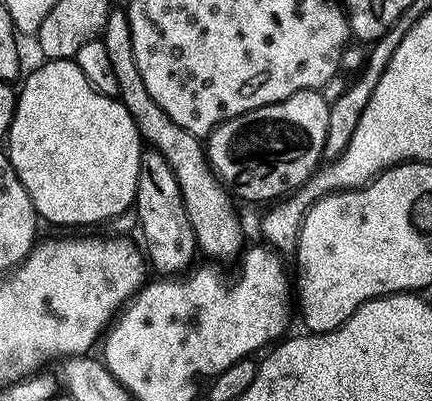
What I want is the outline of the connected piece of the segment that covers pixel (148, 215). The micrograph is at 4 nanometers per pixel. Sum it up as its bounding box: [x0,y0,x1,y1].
[135,149,198,277]

